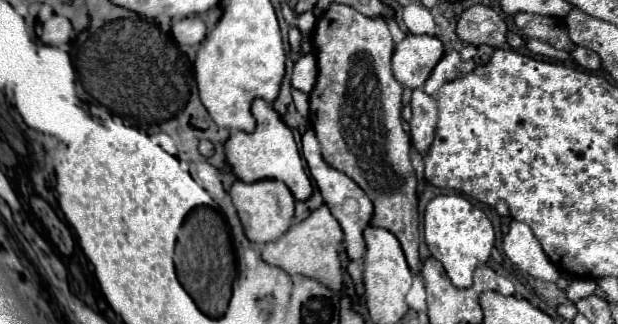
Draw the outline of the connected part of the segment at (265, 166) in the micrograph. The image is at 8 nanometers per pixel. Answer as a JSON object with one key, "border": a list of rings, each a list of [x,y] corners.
{"border":[[[263,99],[253,101],[251,111],[257,121],[257,129],[253,133],[233,129],[229,139],[225,141],[225,157],[227,157],[231,171],[237,175],[237,179],[241,179],[245,183],[253,183],[259,179],[277,179],[289,187],[289,191],[293,193],[295,199],[299,199],[299,201],[309,199],[313,185],[303,169],[303,161],[297,151],[291,129],[277,117],[277,113],[271,107],[267,107],[267,103]]]}

